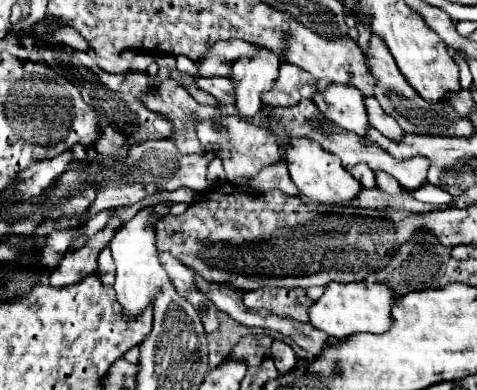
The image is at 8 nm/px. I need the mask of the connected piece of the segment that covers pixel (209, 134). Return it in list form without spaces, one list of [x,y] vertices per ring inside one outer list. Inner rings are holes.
[[[221,117],[217,121],[203,121],[197,125],[195,133],[197,133],[197,139],[201,145],[219,143],[219,157],[223,161],[229,181],[235,181],[237,177],[253,177],[259,173],[261,167],[279,161],[279,145],[277,145],[273,133],[269,133],[263,127],[255,127],[241,117]],[[219,127],[223,127],[225,131],[217,133]]]

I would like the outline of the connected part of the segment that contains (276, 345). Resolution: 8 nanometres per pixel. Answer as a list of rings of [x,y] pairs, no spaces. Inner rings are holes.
[[[273,341],[273,361],[279,373],[287,373],[289,369],[297,367],[295,351],[283,341]]]

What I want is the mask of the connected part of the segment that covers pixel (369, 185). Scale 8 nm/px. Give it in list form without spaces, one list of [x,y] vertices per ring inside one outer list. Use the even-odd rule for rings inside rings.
[[[357,163],[355,167],[349,169],[349,173],[351,173],[353,177],[357,177],[357,179],[363,183],[365,189],[373,189],[373,187],[375,187],[375,173],[373,173],[365,163]]]

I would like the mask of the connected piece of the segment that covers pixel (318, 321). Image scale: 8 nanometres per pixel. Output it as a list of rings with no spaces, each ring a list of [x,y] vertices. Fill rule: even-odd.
[[[329,283],[319,301],[309,309],[311,325],[325,331],[333,339],[345,339],[357,333],[385,333],[391,321],[391,307],[397,301],[397,293],[385,283]]]

